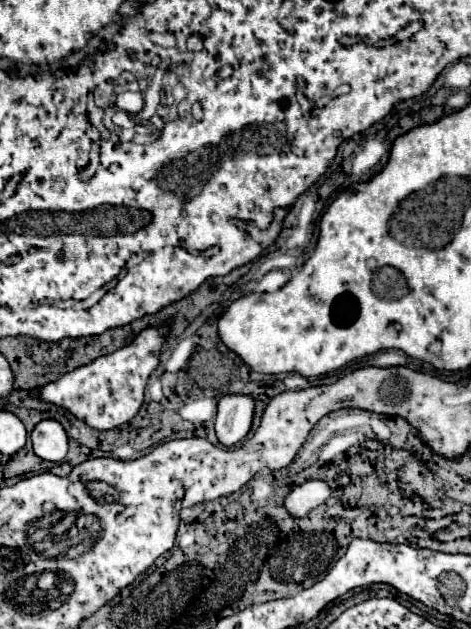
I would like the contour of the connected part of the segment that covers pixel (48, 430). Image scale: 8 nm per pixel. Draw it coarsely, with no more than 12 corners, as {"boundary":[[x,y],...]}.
{"boundary":[[53,418],[33,428],[31,442],[43,460],[67,456],[67,434]]}

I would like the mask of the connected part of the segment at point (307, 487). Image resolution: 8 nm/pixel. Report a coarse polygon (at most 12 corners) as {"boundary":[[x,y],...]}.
{"boundary":[[313,480],[285,498],[293,516],[301,518],[331,496],[329,486]]}

